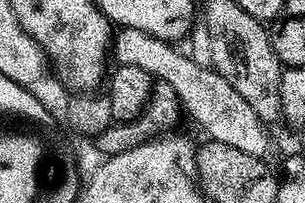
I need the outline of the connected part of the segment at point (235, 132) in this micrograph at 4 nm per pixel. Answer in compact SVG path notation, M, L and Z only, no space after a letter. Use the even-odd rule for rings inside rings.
M119 28L113 36L112 57L119 65L142 67L153 78L169 82L178 94L185 112L208 133L211 140L226 143L255 157L267 156L270 139L265 124L234 87L209 66L196 63L178 51L175 44L158 40L137 28Z

